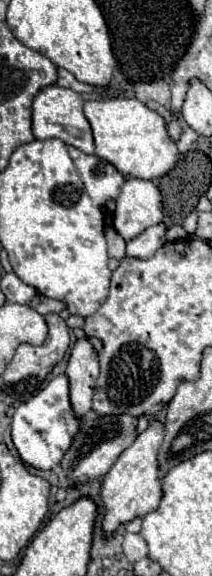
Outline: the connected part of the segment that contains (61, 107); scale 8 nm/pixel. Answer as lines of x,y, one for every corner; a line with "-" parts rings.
47,86
43,88
35,102
33,102
33,136
37,140
47,140
47,138
59,138
69,146
79,148
85,154
93,154
93,136
91,136
91,126
85,120
83,114
83,96
61,86

